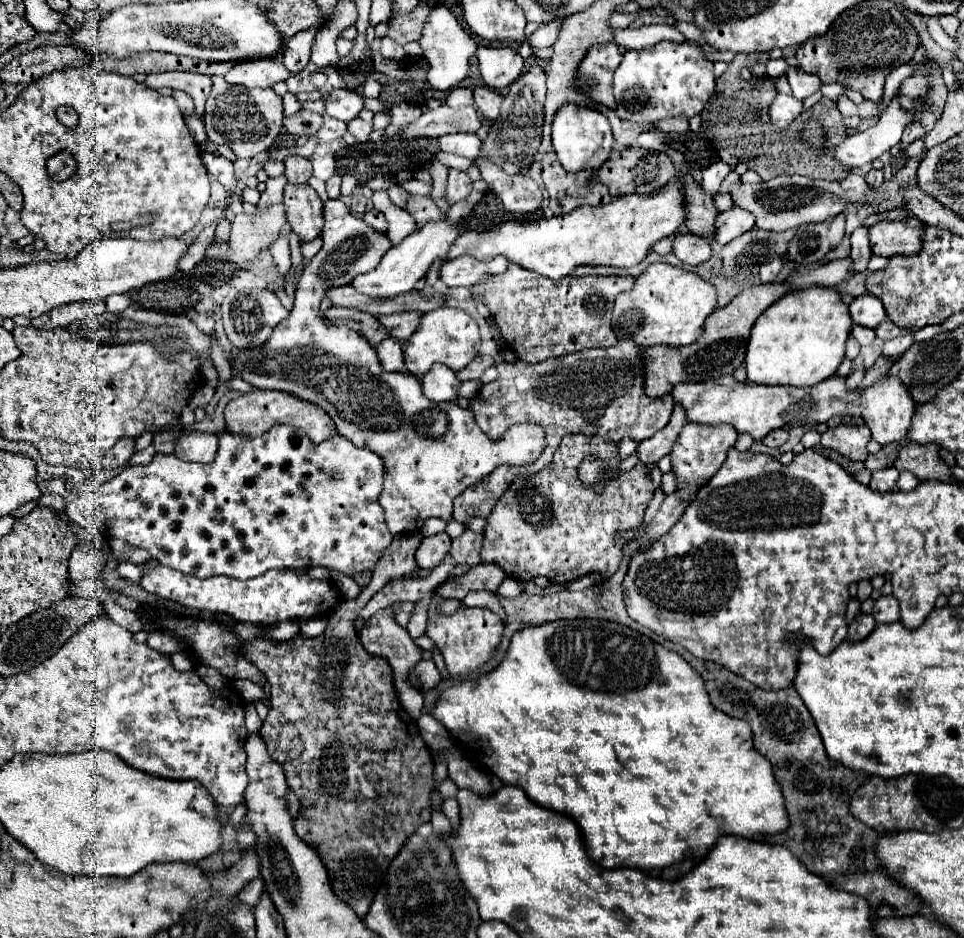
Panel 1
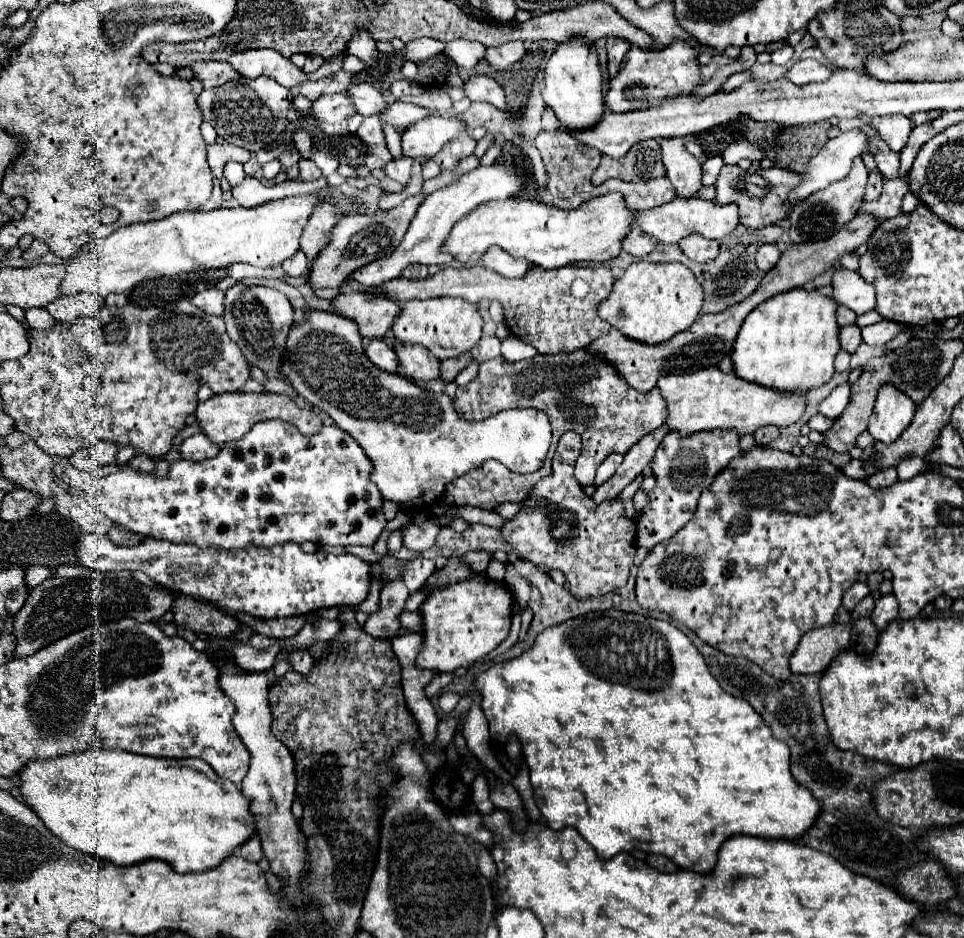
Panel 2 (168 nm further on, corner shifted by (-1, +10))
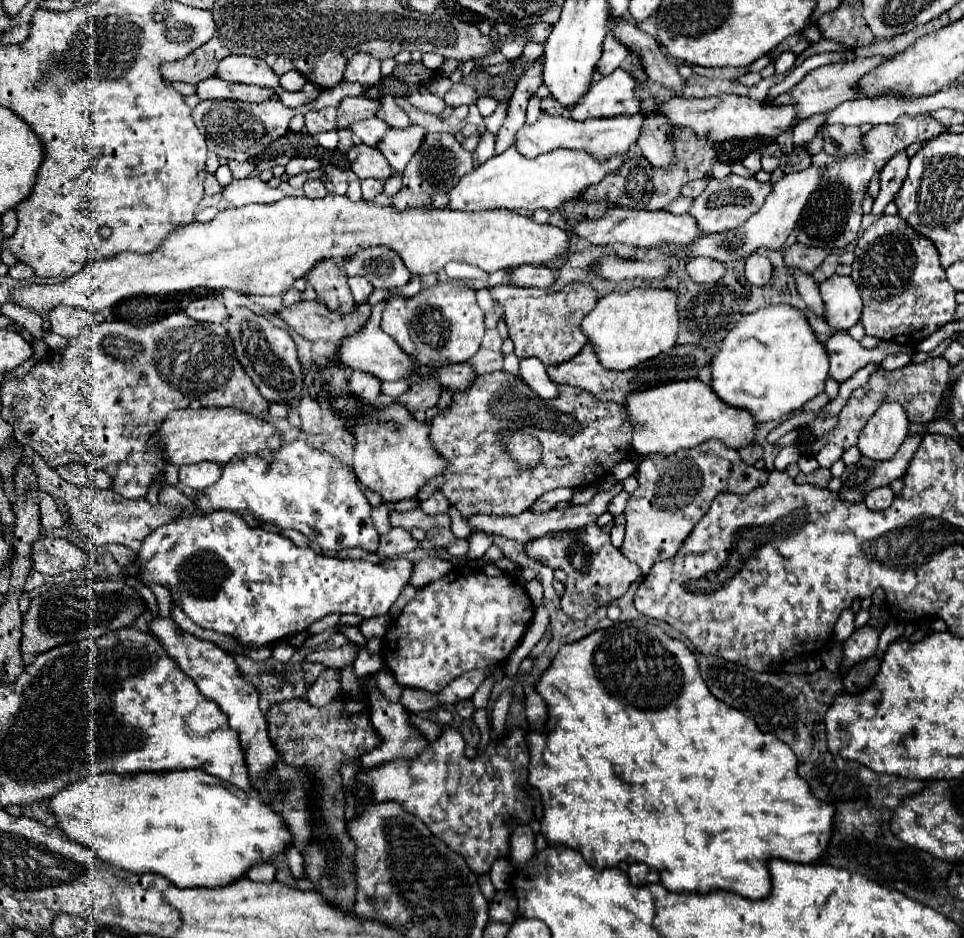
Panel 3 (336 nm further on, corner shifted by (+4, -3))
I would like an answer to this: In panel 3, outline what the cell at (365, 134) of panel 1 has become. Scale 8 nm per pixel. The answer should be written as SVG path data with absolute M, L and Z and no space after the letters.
M355 146L349 150L347 160L351 164L351 170L361 178L377 178L381 182L387 182L393 174L389 162L383 158L379 150L373 150L371 146Z

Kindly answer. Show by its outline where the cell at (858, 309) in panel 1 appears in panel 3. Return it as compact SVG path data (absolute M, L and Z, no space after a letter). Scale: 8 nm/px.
M833 274L819 284L819 290L823 298L823 308L827 310L825 322L833 330L849 330L853 324L859 322L863 300L851 276Z

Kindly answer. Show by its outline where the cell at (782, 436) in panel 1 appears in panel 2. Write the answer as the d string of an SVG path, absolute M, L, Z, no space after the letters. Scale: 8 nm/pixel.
M768 425L768 427L760 427L760 429L754 433L758 445L768 445L770 441L778 439L778 435L780 435L780 429L778 429L778 427L772 427L772 425Z

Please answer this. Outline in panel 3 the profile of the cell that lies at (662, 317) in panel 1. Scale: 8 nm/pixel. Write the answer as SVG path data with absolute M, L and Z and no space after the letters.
M633 288L623 294L611 292L597 300L595 308L583 318L581 330L607 370L631 370L633 366L675 346L679 332L675 302L675 292L661 288Z

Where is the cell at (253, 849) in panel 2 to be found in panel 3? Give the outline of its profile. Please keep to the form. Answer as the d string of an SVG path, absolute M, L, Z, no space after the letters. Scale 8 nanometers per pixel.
M257 864L247 872L247 878L255 882L273 882L275 880L275 866L273 864Z

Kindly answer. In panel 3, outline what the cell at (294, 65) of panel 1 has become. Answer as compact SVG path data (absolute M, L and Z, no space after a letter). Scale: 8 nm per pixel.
M287 72L281 76L281 88L285 88L285 90L301 90L301 86L305 82L307 80L299 72Z

